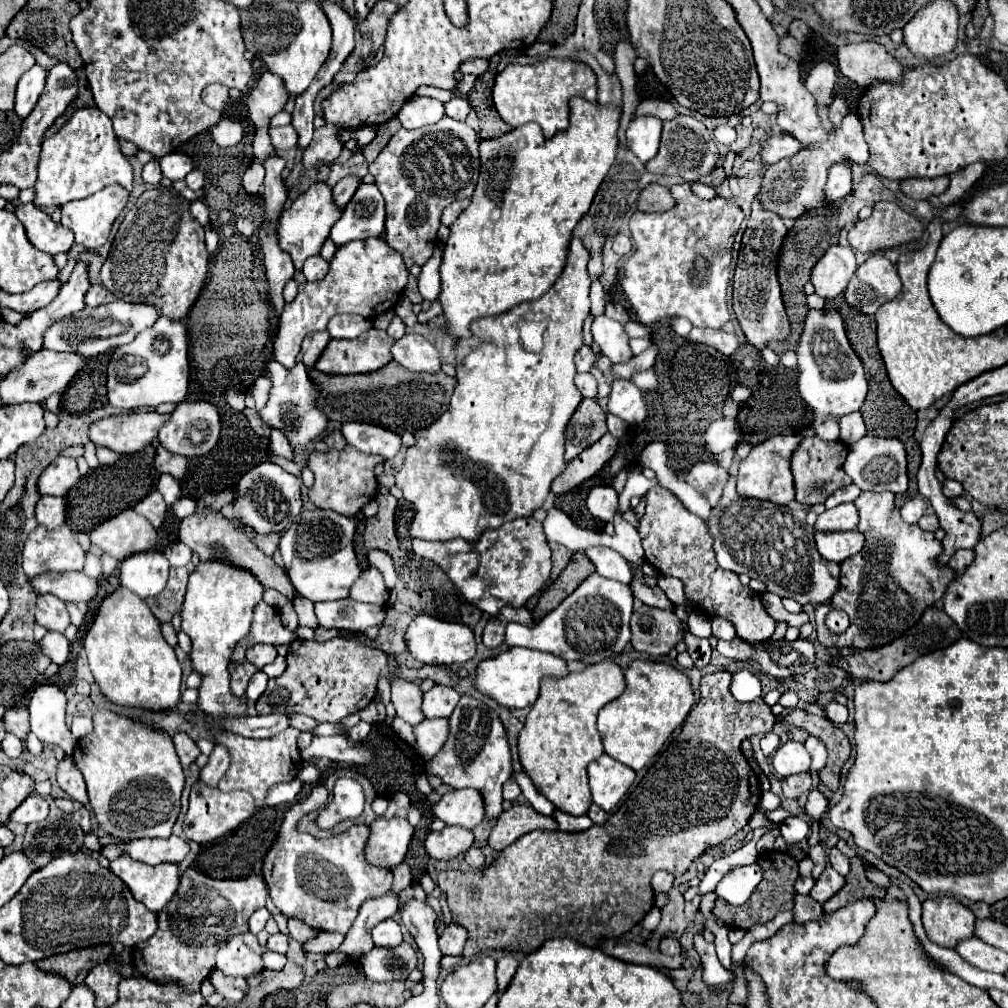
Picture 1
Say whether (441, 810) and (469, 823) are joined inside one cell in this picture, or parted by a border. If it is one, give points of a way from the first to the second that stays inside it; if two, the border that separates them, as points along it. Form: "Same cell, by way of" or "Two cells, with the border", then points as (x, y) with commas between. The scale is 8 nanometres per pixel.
Same cell, by way of (455, 812)

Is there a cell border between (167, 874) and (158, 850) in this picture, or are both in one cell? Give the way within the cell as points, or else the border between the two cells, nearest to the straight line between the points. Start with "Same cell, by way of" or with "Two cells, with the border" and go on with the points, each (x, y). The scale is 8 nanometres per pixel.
Two cells, with the border (111, 862), (125, 855), (131, 857), (134, 861), (141, 861), (151, 866), (164, 863), (178, 864)

